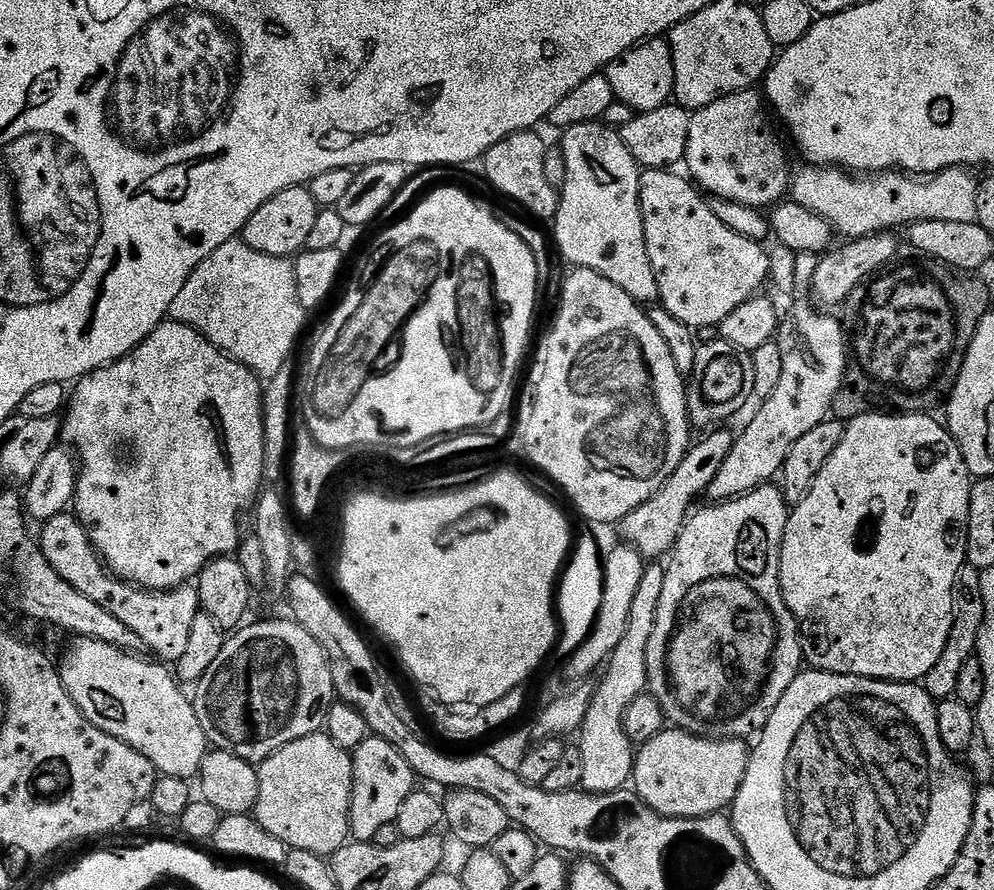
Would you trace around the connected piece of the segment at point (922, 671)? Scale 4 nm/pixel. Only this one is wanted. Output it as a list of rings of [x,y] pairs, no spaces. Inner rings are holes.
[[[880,417],[860,420],[855,427],[845,427],[842,442],[838,442],[838,450],[830,454],[830,462],[822,466],[822,474],[814,478],[814,486],[788,513],[788,525],[784,531],[784,541],[780,547],[780,589],[784,595],[784,601],[788,609],[792,611],[792,616],[800,625],[800,648],[804,651],[804,660],[807,661],[813,669],[821,672],[833,672],[839,676],[861,676],[867,680],[898,680],[901,682],[920,682],[930,670],[934,670],[938,658],[942,658],[942,650],[946,650],[946,638],[950,638],[950,626],[954,622],[954,577],[958,570],[966,562],[968,555],[968,515],[970,514],[970,498],[972,497],[972,485],[974,477],[969,472],[966,462],[962,458],[962,450],[956,444],[955,438],[948,433],[947,429],[942,429],[938,424],[934,424],[931,419],[904,419],[887,420]]]

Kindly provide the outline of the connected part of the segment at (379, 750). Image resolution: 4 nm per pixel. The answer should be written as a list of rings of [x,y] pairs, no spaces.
[[[369,735],[351,753],[351,758],[350,836],[356,842],[371,842],[380,827],[396,823],[398,810],[402,810],[402,802],[417,787],[418,777],[400,751],[377,736]]]

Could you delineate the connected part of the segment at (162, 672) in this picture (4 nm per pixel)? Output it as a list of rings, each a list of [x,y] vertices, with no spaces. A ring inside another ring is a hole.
[[[85,636],[71,642],[73,644],[69,646],[64,661],[59,661],[58,671],[64,688],[85,718],[94,722],[94,726],[98,726],[98,730],[107,736],[118,738],[118,742],[126,742],[126,746],[138,750],[151,762],[157,773],[187,781],[199,777],[200,767],[210,751],[210,745],[198,722],[196,707],[189,695],[187,698],[178,688],[180,684],[173,669],[152,658],[139,660],[139,655],[129,654],[122,648],[110,646],[108,642],[98,642]]]

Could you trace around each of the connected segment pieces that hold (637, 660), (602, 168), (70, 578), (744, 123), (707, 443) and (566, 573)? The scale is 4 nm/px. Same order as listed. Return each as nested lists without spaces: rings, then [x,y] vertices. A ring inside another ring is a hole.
[[[652,562],[645,567],[642,574],[642,586],[638,586],[638,594],[634,597],[634,602],[630,602],[630,622],[626,626],[626,635],[622,642],[614,650],[614,654],[608,657],[608,663],[603,665],[602,675],[599,677],[600,685],[596,692],[591,693],[586,710],[586,718],[582,721],[578,729],[578,747],[582,754],[582,788],[583,791],[591,792],[618,792],[621,791],[632,779],[632,765],[634,763],[634,745],[632,739],[626,734],[624,725],[624,715],[634,702],[645,692],[648,686],[648,675],[646,674],[646,646],[650,642],[650,634],[654,634],[654,618],[658,610],[658,602],[662,602],[662,586],[664,585],[665,565],[660,562]]]
[[[603,122],[583,124],[563,129],[562,147],[566,158],[566,186],[559,189],[560,205],[554,221],[554,244],[576,268],[594,270],[602,278],[610,278],[614,286],[626,290],[641,306],[652,306],[660,299],[658,278],[654,278],[654,266],[650,266],[650,254],[646,250],[646,234],[640,209],[641,167],[626,150],[619,131]]]
[[[65,514],[43,521],[44,528],[38,532],[38,543],[46,562],[54,566],[58,578],[70,582],[78,594],[86,594],[90,602],[110,610],[118,622],[138,634],[141,645],[149,648],[151,655],[160,662],[175,662],[182,658],[190,642],[190,629],[194,618],[202,611],[200,593],[195,587],[173,588],[170,592],[154,592],[113,576],[101,555],[92,545],[88,531],[75,515]]]
[[[756,90],[735,92],[710,106],[695,109],[690,122],[690,142],[686,157],[686,169],[688,168],[689,172],[687,175],[705,193],[712,192],[708,194],[722,200],[738,202],[761,210],[771,209],[781,203],[790,192],[790,168],[788,172],[788,156],[784,153],[768,116],[770,117],[770,112],[766,107],[765,97]]]
[[[712,430],[707,433],[705,440],[700,440],[689,447],[688,452],[682,458],[682,462],[678,466],[678,470],[674,470],[674,474],[670,474],[670,478],[664,483],[655,496],[651,496],[646,502],[642,502],[642,506],[638,506],[638,510],[634,510],[627,518],[622,521],[622,529],[624,528],[623,539],[632,547],[640,552],[645,558],[664,558],[671,553],[676,547],[676,539],[680,537],[680,532],[684,529],[684,525],[693,511],[695,502],[699,496],[703,497],[708,491],[710,482],[714,482],[714,478],[718,478],[718,470],[722,470],[722,462],[726,462],[726,458],[730,458],[730,450],[734,439],[733,433],[716,432],[720,430]]]
[[[584,536],[575,541],[574,551],[562,572],[558,584],[558,652],[567,658],[577,652],[582,642],[592,633],[596,625],[596,615],[604,593],[604,570],[602,567],[602,548],[596,545],[592,536]],[[576,552],[576,553],[575,553]]]

